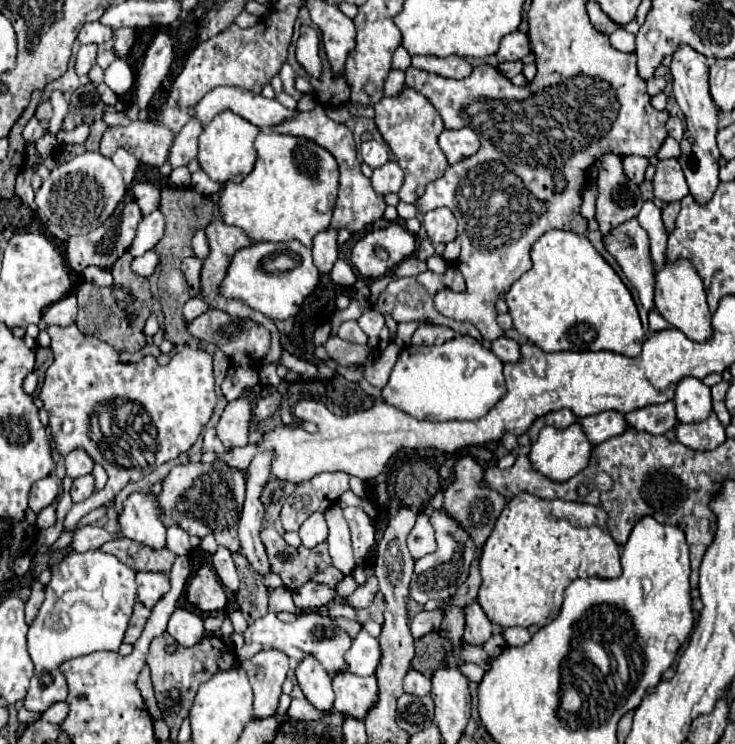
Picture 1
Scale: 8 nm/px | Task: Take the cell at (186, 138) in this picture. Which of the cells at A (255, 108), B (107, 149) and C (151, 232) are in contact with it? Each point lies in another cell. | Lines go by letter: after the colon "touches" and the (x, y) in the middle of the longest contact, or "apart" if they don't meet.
A: touches (198, 121)
B: touches (169, 147)
C: apart

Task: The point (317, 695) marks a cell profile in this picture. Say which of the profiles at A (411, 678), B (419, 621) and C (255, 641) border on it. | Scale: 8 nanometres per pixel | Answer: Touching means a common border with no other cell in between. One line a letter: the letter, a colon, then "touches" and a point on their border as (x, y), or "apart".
A: apart
B: apart
C: touches (317, 662)

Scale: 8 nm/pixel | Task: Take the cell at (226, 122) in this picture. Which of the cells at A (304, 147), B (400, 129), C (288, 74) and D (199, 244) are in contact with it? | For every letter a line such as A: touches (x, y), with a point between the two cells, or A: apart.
A: touches (253, 165)
B: apart
C: apart
D: apart

